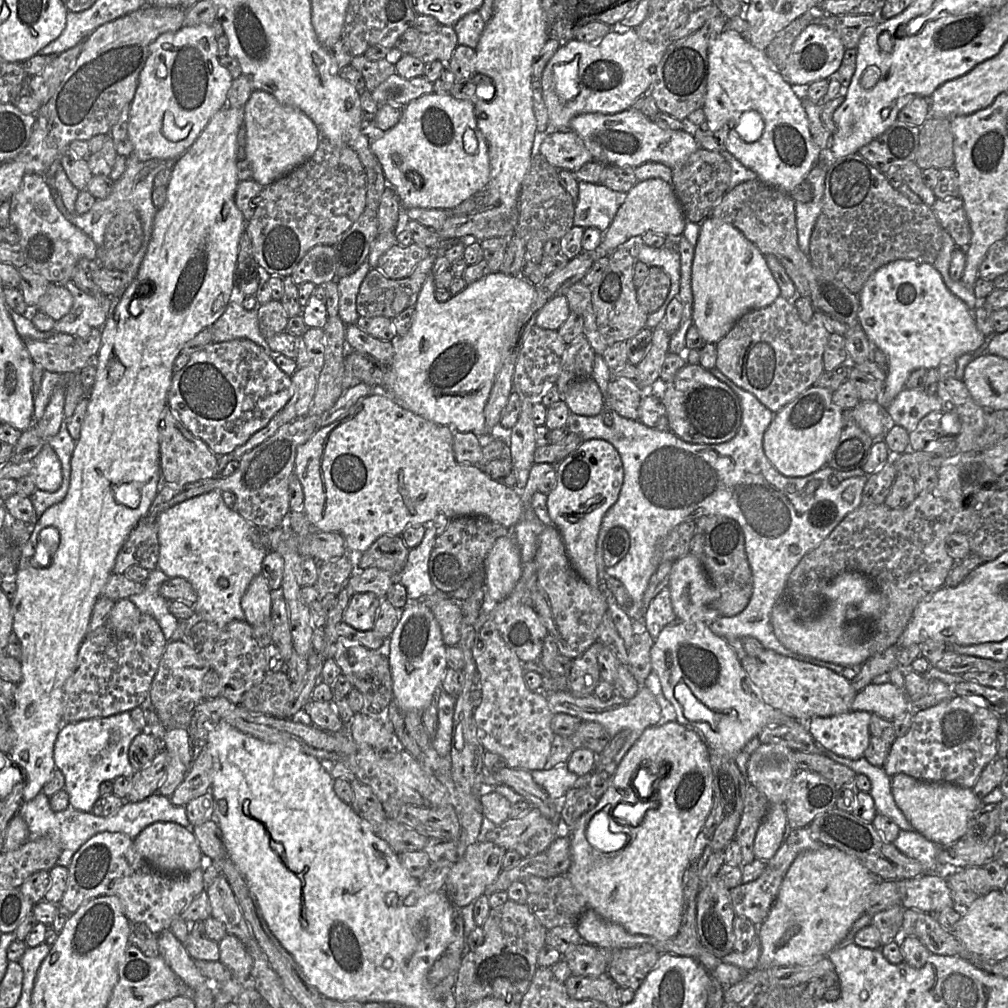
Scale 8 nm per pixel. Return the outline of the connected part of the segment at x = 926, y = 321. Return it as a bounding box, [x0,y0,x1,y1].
[858,260,985,409]

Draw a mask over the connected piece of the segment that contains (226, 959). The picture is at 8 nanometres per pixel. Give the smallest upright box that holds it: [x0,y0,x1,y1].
[219,934,253,980]

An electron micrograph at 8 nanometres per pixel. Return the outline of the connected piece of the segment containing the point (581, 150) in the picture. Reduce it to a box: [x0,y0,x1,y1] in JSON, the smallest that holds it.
[540,130,593,171]

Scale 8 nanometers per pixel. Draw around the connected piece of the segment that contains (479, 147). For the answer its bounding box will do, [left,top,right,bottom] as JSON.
[371,93,490,210]

